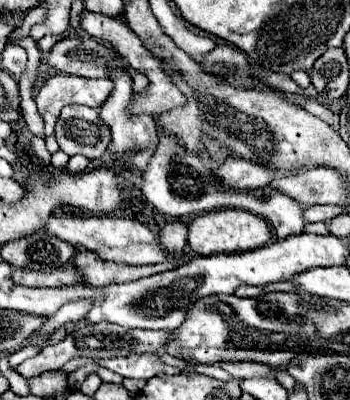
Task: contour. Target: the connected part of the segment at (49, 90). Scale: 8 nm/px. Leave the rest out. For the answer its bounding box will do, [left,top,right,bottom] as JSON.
[35,73,111,135]

